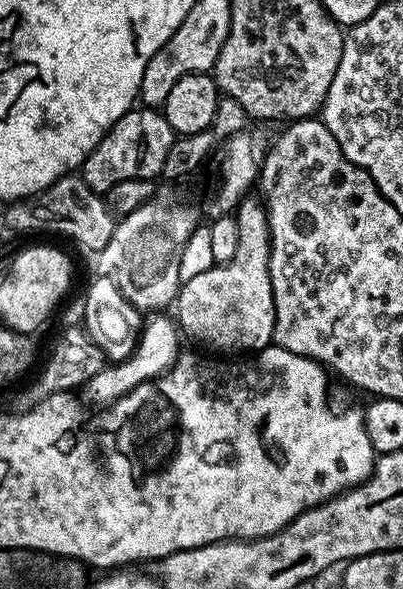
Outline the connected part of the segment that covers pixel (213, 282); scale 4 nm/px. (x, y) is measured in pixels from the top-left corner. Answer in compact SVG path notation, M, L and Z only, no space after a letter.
M246 195L239 202L235 216L239 223L239 247L231 259L213 264L207 271L195 275L195 279L181 282L175 302L175 321L180 332L193 341L202 341L213 349L222 349L222 354L256 354L259 349L266 349L271 344L275 331L275 299L271 291L271 271L269 270L269 214L264 204L256 196Z

